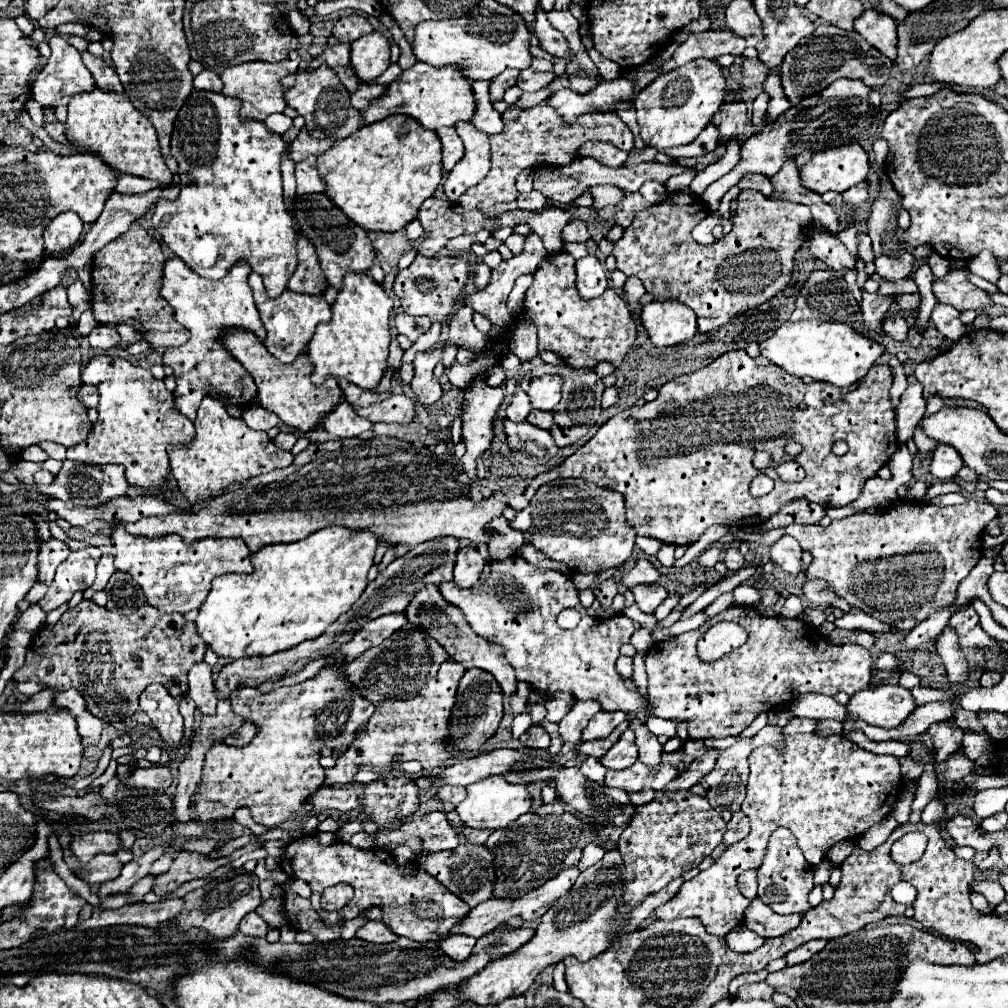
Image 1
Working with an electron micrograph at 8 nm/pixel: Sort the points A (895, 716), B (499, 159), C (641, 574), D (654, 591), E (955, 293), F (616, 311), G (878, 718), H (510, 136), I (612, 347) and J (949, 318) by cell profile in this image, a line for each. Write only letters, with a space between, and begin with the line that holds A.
A G
B H
C
D
E
F I
J

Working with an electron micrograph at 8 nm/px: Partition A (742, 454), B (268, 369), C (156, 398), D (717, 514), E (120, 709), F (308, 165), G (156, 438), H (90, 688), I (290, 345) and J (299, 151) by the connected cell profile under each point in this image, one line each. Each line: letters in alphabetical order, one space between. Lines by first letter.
A D
B
C G
E H
F
I
J

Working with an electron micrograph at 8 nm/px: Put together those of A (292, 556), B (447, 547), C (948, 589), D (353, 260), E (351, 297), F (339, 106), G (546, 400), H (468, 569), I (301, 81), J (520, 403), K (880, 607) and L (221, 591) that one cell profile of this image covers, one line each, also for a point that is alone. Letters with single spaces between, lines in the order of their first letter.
A L
B
C K
D
E
F I
G
H
J

